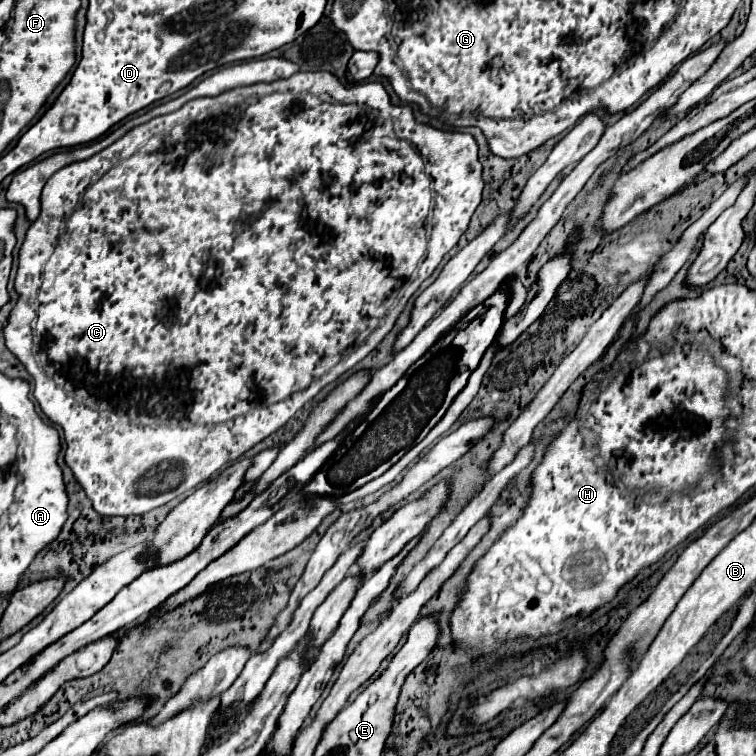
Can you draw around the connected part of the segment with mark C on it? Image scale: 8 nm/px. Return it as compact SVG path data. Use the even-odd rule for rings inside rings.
M297 72L287 80L239 88L237 92L227 92L225 96L219 98L197 98L173 114L159 116L143 126L133 128L123 138L119 138L119 142L111 144L109 148L101 150L89 160L65 166L63 170L55 172L55 176L51 176L43 188L41 214L27 230L27 238L19 250L19 268L15 278L15 290L19 298L5 326L5 342L7 348L19 358L19 362L33 376L35 382L33 396L39 402L41 412L53 424L59 424L63 428L67 440L65 462L73 470L83 490L87 492L95 512L101 516L145 514L161 504L167 504L179 494L185 494L193 490L197 484L209 480L227 462L235 462L257 442L261 442L263 438L279 430L309 400L313 400L329 382L337 380L343 372L353 368L378 346L393 328L407 300L413 296L413 292L417 292L421 283L439 266L445 254L459 242L461 234L469 226L475 208L481 202L481 190L483 190L481 164L477 160L477 144L471 134L435 130L431 126L419 124L413 118L409 106L391 106L389 94L379 82L345 88L339 82L335 82L331 74L327 74L327 80L315 76L317 74L311 72ZM275 90L309 92L309 94L291 94L291 92L275 92ZM323 92L331 94L337 102L359 104L359 106L325 102L321 98ZM369 106L379 112L387 112L391 118L379 118L379 114L375 114L375 110L371 110Z

